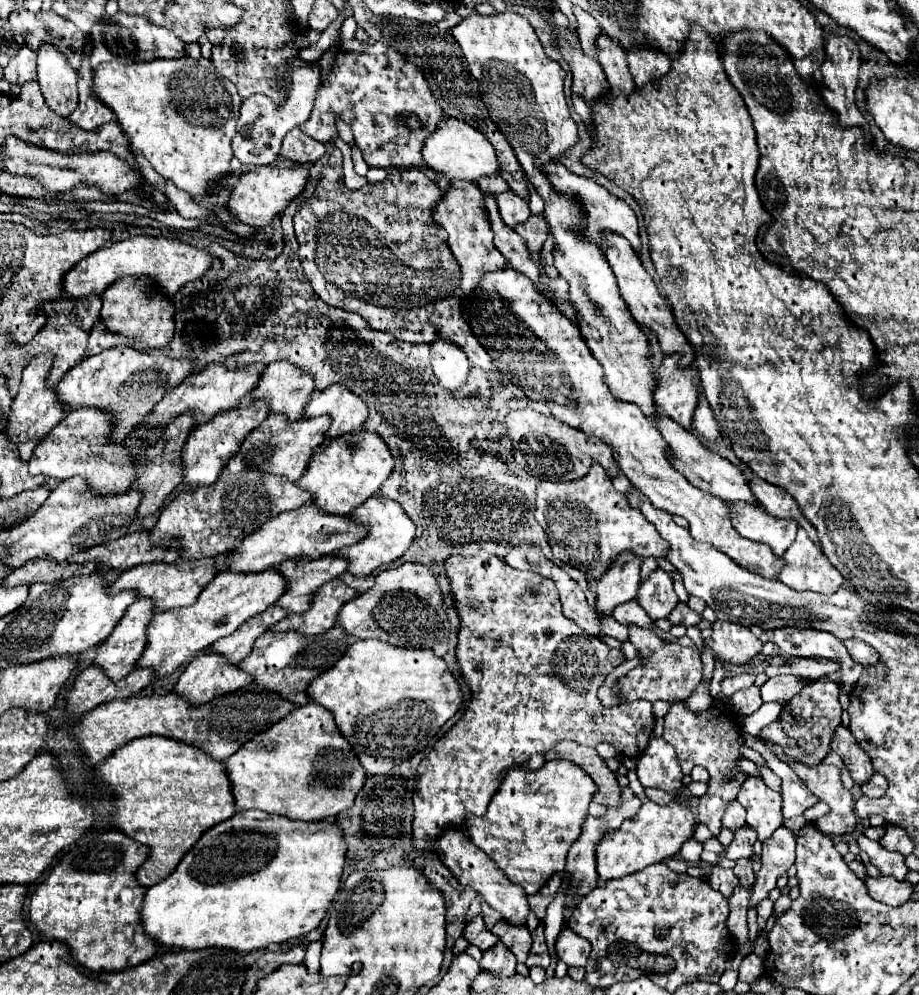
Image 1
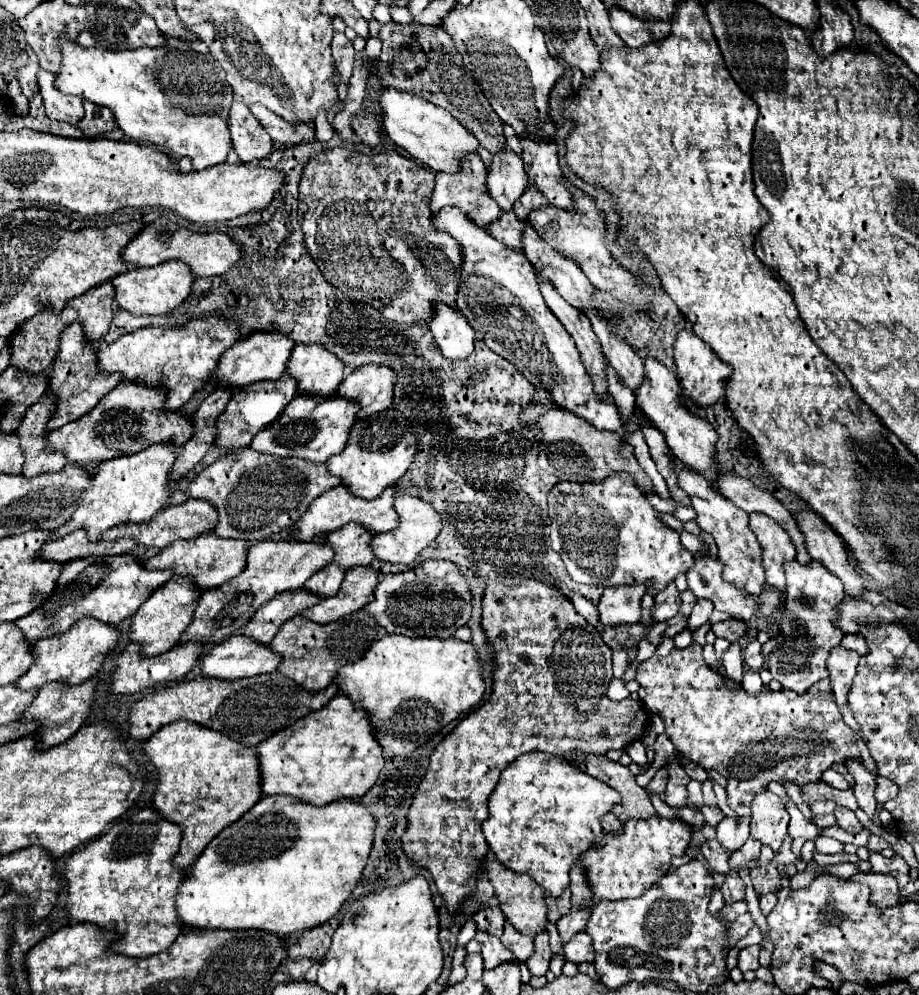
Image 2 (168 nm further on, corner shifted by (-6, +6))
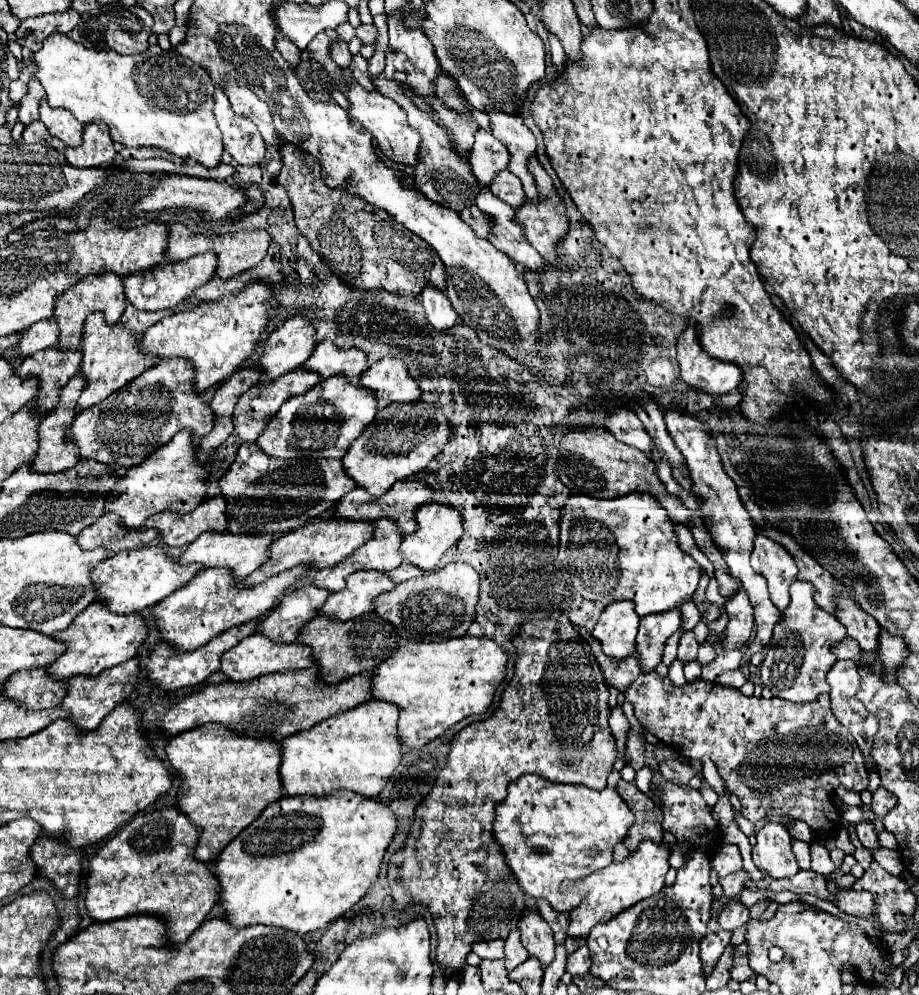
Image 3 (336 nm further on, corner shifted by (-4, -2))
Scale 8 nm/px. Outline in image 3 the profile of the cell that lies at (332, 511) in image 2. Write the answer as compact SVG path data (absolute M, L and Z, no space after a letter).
M401 480L401 482L395 482L393 488L389 488L389 492L385 496L369 496L369 492L365 492L363 502L343 498L339 502L339 518L343 518L343 520L365 520L365 522L373 522L373 520L379 520L379 518L389 518L389 520L397 522L397 526L405 534L411 534L411 532L417 530L417 522L415 522L417 508L421 508L423 504L429 504L433 494L435 494L435 490L431 486L419 482L419 480Z

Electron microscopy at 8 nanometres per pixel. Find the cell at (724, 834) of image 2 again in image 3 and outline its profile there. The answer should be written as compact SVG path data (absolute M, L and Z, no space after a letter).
M723 844L721 850L717 850L717 854L713 856L711 868L717 872L719 878L725 878L725 876L729 876L733 872L741 872L743 862L741 862L739 848L735 844Z

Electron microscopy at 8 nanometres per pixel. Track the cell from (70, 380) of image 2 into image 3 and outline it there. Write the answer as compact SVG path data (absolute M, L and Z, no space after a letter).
M101 312L91 314L85 320L85 334L83 334L83 364L81 364L81 374L87 378L89 386L79 398L77 412L83 408L91 408L93 404L99 404L105 400L109 394L117 392L125 384L129 384L133 378L137 378L141 372L149 370L155 366L159 360L157 356L149 356L149 352L141 352L141 336L135 332L129 332L121 326L109 326L105 324L105 318Z

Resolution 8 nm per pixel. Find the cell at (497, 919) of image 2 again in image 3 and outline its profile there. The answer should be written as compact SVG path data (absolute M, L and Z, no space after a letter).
M493 940L493 942L477 942L473 944L473 952L479 958L487 960L501 960L503 958L503 940Z

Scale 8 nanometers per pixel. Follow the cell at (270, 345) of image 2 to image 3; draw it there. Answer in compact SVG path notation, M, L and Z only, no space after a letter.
M303 314L287 318L285 324L273 330L263 344L265 350L259 360L259 366L263 368L263 378L275 380L305 364L305 360L317 346L313 336L315 328L311 326L309 318L305 318Z

